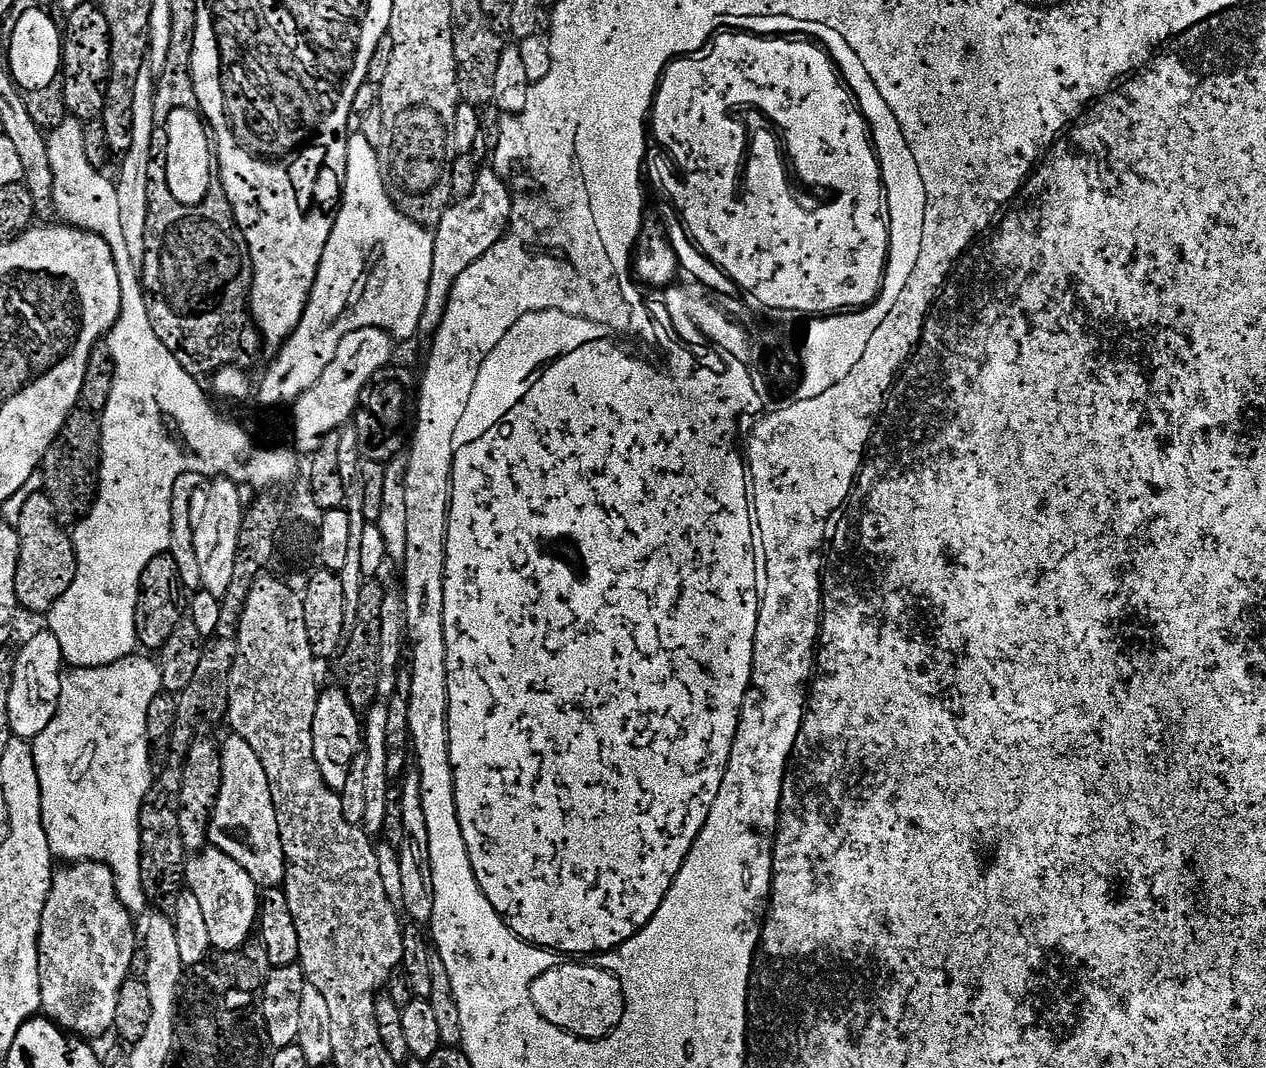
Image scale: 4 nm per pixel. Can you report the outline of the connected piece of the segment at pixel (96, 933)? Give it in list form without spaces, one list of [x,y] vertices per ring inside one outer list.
[[[50,897],[46,898],[46,904],[42,910],[42,920],[40,922],[40,937],[38,938],[38,966],[40,974],[38,977],[38,991],[40,993],[40,1007],[43,1015],[62,1028],[68,1034],[75,1034],[80,1038],[92,1038],[90,1036],[100,1036],[104,1031],[112,1028],[114,1010],[118,1002],[120,987],[125,980],[129,979],[132,968],[131,960],[138,956],[138,938],[130,938],[118,934],[120,926],[124,928],[124,922],[78,922],[78,918],[62,918],[62,902],[50,902]]]

